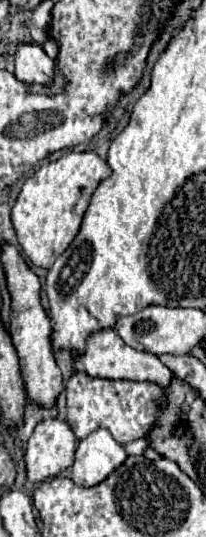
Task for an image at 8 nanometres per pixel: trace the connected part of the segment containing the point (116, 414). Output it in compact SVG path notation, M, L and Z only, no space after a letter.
M74 371L66 381L66 421L78 439L84 439L98 427L104 427L120 445L126 445L138 437L148 435L164 409L166 391L150 381L112 381L90 377L80 371Z

